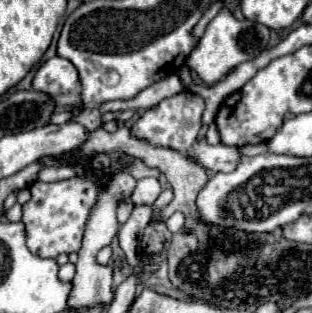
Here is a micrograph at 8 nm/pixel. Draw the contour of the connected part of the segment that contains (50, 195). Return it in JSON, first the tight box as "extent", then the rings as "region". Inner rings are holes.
{"extent":[23,178,101,258],"region":[[[73,178],[73,180],[53,182],[53,184],[37,182],[29,190],[31,190],[31,200],[23,206],[23,224],[27,230],[29,250],[45,258],[49,256],[57,258],[59,254],[79,252],[85,220],[89,216],[89,208],[93,206],[93,200],[101,192],[101,186],[95,184],[93,180]]]}

